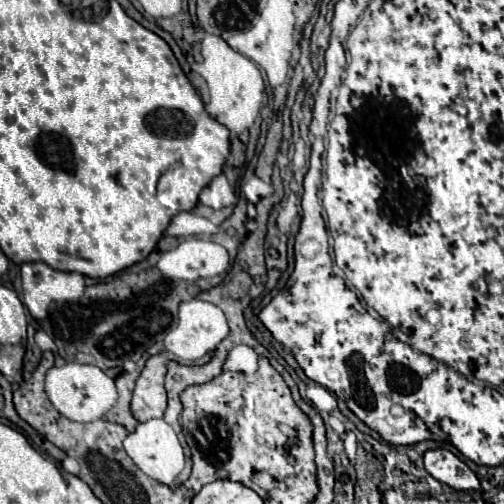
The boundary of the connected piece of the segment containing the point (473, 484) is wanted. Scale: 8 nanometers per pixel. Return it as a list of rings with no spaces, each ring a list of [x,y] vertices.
[[[446,448],[426,450],[424,466],[436,480],[448,484],[450,488],[456,488],[456,490],[478,490],[480,488],[476,474],[466,466],[466,462],[462,462],[456,454],[452,454]]]

